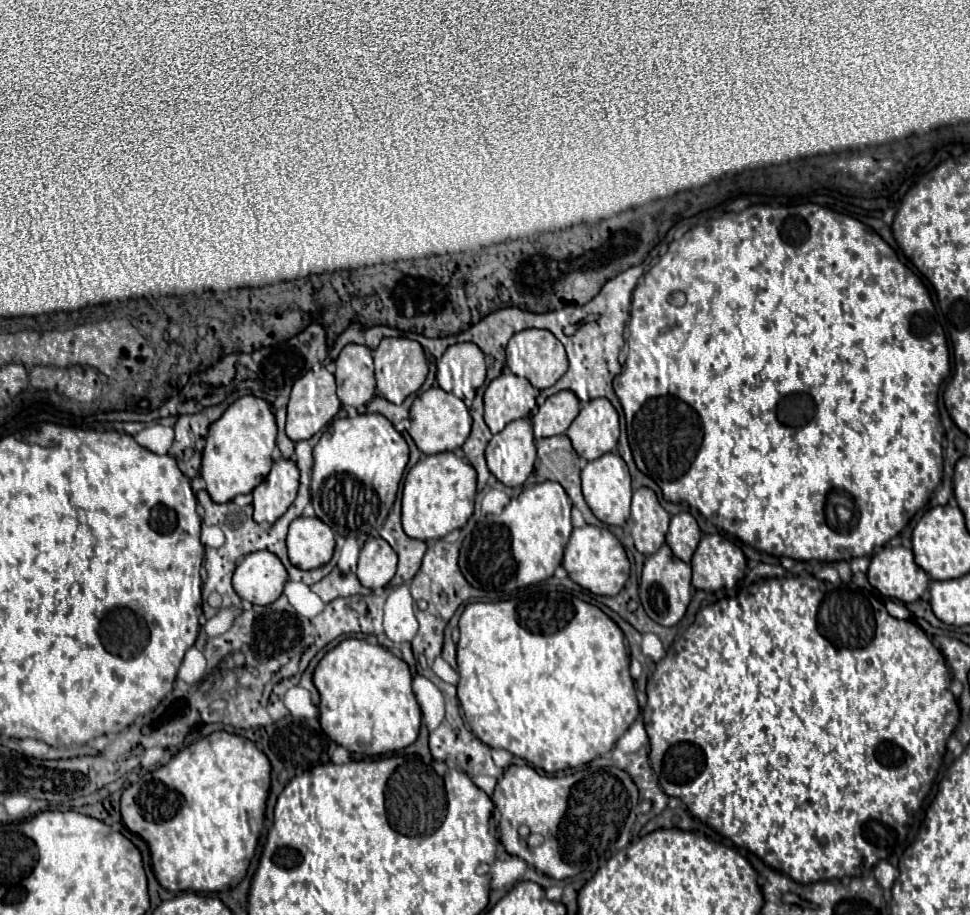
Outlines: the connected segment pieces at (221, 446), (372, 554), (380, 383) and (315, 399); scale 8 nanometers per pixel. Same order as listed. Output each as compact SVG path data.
M243 396L235 404L231 404L225 414L209 426L209 434L205 438L203 450L203 464L201 464L201 478L207 482L207 492L213 502L231 502L237 494L249 494L271 470L271 452L275 448L277 426L271 406L255 396Z
M373 538L367 540L359 554L357 564L357 578L367 588L383 588L397 570L397 554L395 550L383 540Z
M383 338L379 348L373 350L373 360L377 390L393 404L401 404L407 396L415 394L427 378L427 358L423 354L423 348L419 342L413 342L409 338Z
M327 368L309 370L303 378L299 378L293 384L291 400L287 405L287 418L285 432L293 442L309 440L313 434L317 434L323 426L327 426L333 416L339 412L341 402L335 394L335 376Z

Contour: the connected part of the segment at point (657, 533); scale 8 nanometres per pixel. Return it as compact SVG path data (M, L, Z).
M639 488L633 492L629 528L635 548L641 554L651 556L661 548L661 544L665 544L669 518L671 516L663 510L651 488Z

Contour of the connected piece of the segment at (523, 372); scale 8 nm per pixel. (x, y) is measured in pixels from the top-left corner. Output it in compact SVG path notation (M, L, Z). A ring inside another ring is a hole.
M523 330L509 340L507 366L515 376L527 378L537 390L545 390L567 372L567 356L563 344L549 330Z

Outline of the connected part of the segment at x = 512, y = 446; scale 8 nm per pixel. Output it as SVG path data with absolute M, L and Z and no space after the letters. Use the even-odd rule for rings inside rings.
M527 420L509 422L499 434L495 434L485 450L487 466L491 474L505 486L521 486L535 464L535 440L533 428Z

